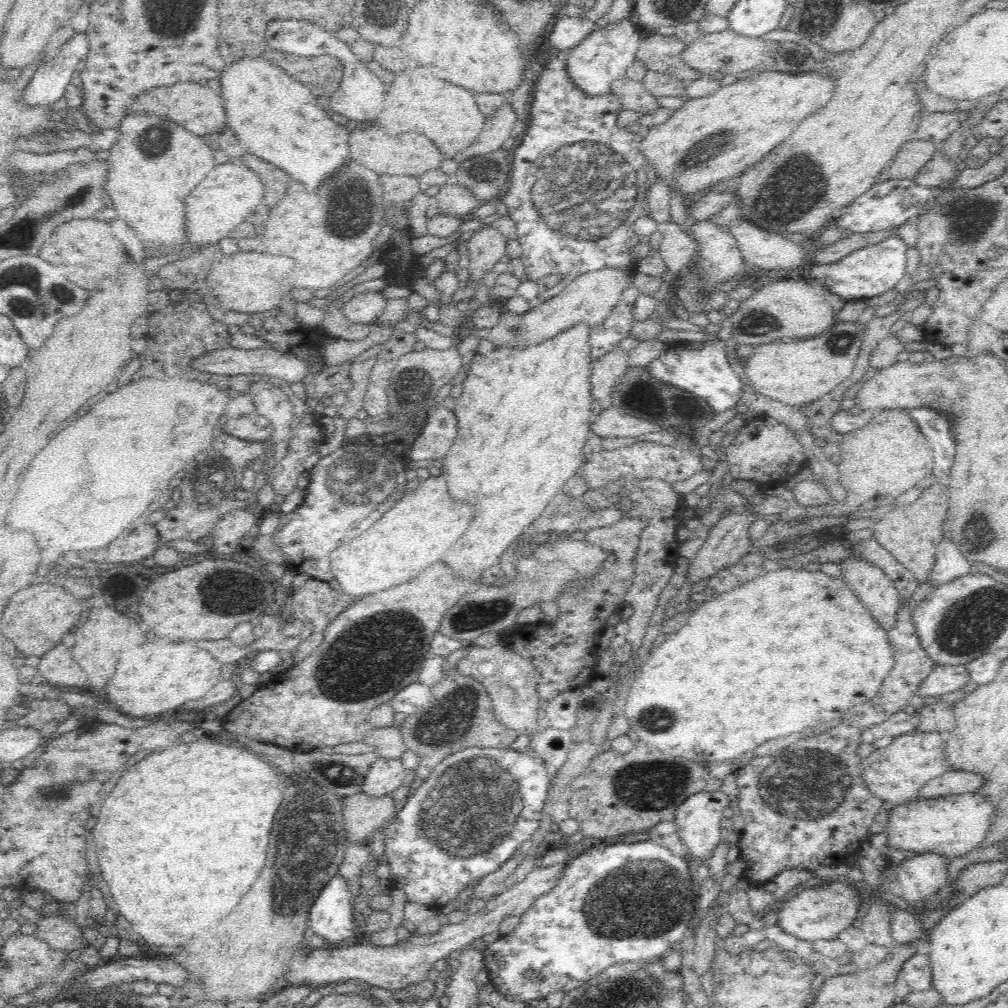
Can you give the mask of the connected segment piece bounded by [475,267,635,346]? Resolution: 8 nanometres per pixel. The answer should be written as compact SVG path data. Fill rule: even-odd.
M602 268L578 276L574 282L565 287L560 294L556 294L547 301L542 302L534 308L530 308L523 314L502 311L499 323L489 329L475 329L475 335L482 340L484 338L493 345L502 344L536 344L542 340L548 340L556 336L558 332L574 326L574 324L586 323L590 326L602 324L612 308L620 302L620 296L624 290L633 285L633 274L635 269L619 270L618 268Z

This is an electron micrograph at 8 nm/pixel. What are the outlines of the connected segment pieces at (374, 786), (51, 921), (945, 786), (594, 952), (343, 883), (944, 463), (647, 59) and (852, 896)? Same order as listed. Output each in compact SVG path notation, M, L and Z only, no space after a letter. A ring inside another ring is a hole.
M377 758L360 785L360 792L381 797L390 795L400 786L407 784L411 777L401 760Z
M44 916L36 924L37 929L33 935L47 942L51 949L75 954L84 944L84 938L82 938L78 926L64 918L46 918Z
M964 770L947 771L929 780L916 794L916 799L935 799L964 792L976 792L986 784L986 778Z
M636 842L636 844L616 844L601 848L595 845L592 848L587 848L582 851L578 856L570 857L566 863L566 870L562 870L562 876L558 878L558 884L548 892L542 894L534 906L530 906L530 910L526 910L519 918L519 925L504 935L496 935L492 940L490 946L483 950L483 959L485 970L488 972L490 984L494 986L500 994L506 998L528 1002L529 1000L536 1000L539 998L549 999L550 995L556 991L568 989L574 984L585 984L587 981L594 979L598 974L602 974L612 965L622 964L625 962L646 962L653 958L663 957L679 942L684 940L692 933L690 922L693 921L695 916L696 900L698 898L697 885L692 883L695 880L694 866L691 865L687 857L679 857L664 846L653 844L652 842ZM529 970L536 971L544 976L542 982L532 982L526 972Z
M336 875L326 883L309 912L307 926L314 934L322 936L328 947L338 946L343 940L350 940L361 932L354 924L352 915L354 902L348 890L347 880Z
M918 408L908 413L918 422L920 430L930 442L930 448L934 450L934 476L938 478L950 476L956 444L952 438L952 428L948 418L940 416L940 412L930 408Z
M655 33L642 39L636 56L649 71L665 72L689 82L700 78L702 74L686 66L681 59L682 51L686 47L687 44L678 40L674 34L666 36Z
M836 879L829 880L822 885L801 891L783 902L777 908L777 925L783 928L782 931L802 940L834 940L858 918L863 895L852 884L847 885Z

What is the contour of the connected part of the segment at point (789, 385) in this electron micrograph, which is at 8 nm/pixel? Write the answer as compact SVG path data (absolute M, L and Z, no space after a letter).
M838 322L808 340L786 344L774 341L759 345L744 368L750 388L795 408L832 392L854 372L865 336L860 325L856 322Z

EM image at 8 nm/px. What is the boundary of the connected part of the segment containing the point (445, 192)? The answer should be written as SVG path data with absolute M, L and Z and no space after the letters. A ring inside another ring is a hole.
M451 180L441 186L433 202L441 215L462 218L472 212L476 206L482 204L470 190L460 183Z

